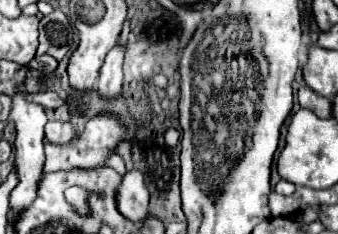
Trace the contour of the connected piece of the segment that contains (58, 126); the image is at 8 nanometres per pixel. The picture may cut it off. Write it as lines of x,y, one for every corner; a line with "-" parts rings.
68,120
48,121
46,124
46,140
48,142
66,144
66,142
70,142
74,138
74,134
76,134
76,130

